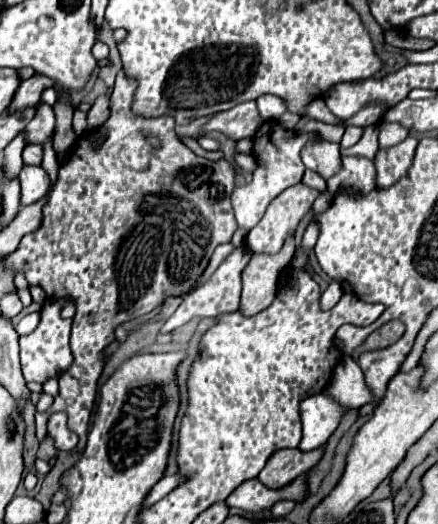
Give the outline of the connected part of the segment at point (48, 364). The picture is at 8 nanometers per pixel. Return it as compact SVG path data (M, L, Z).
M52 299L46 301L42 307L40 325L30 335L20 337L20 361L22 361L22 373L26 381L46 383L50 379L58 379L74 363L74 355L70 351L72 319L62 319L60 309L62 305L58 301L52 301Z

